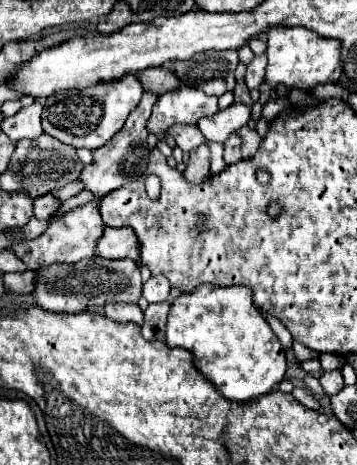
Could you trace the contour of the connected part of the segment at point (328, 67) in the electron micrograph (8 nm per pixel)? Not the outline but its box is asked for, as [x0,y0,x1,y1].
[265,27,341,93]

